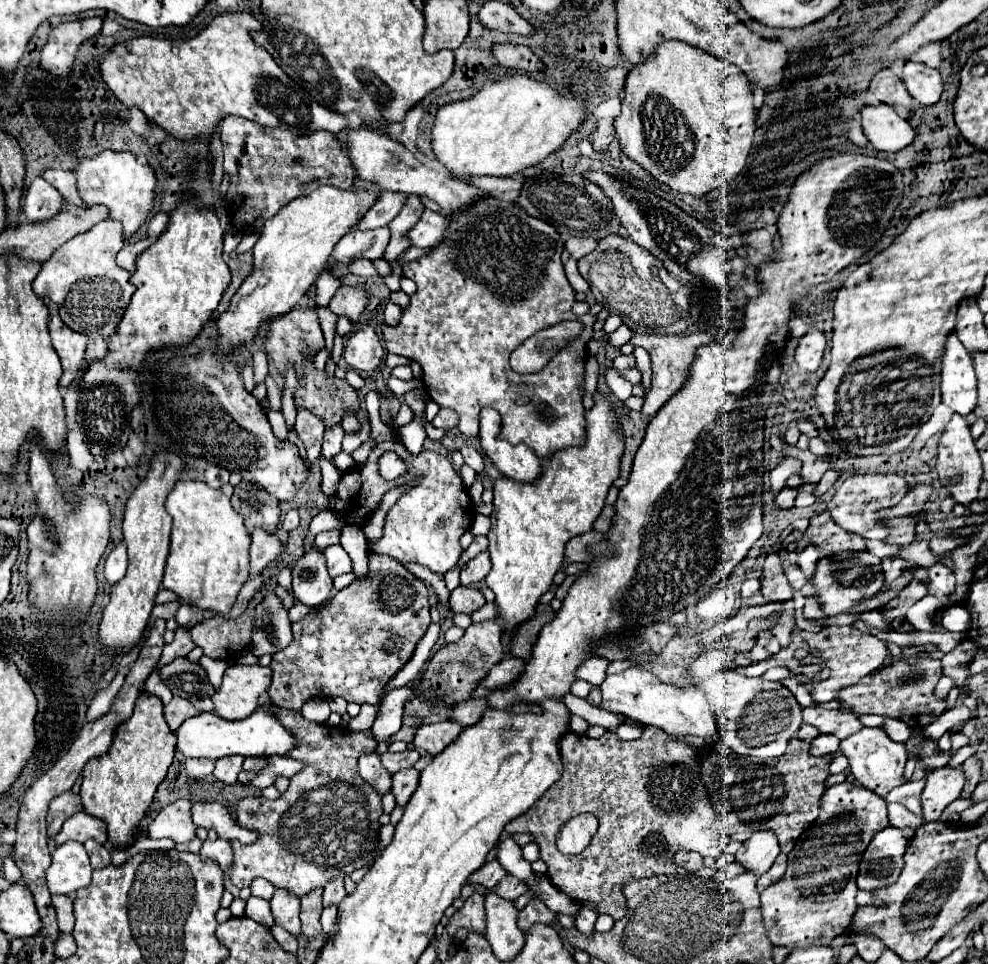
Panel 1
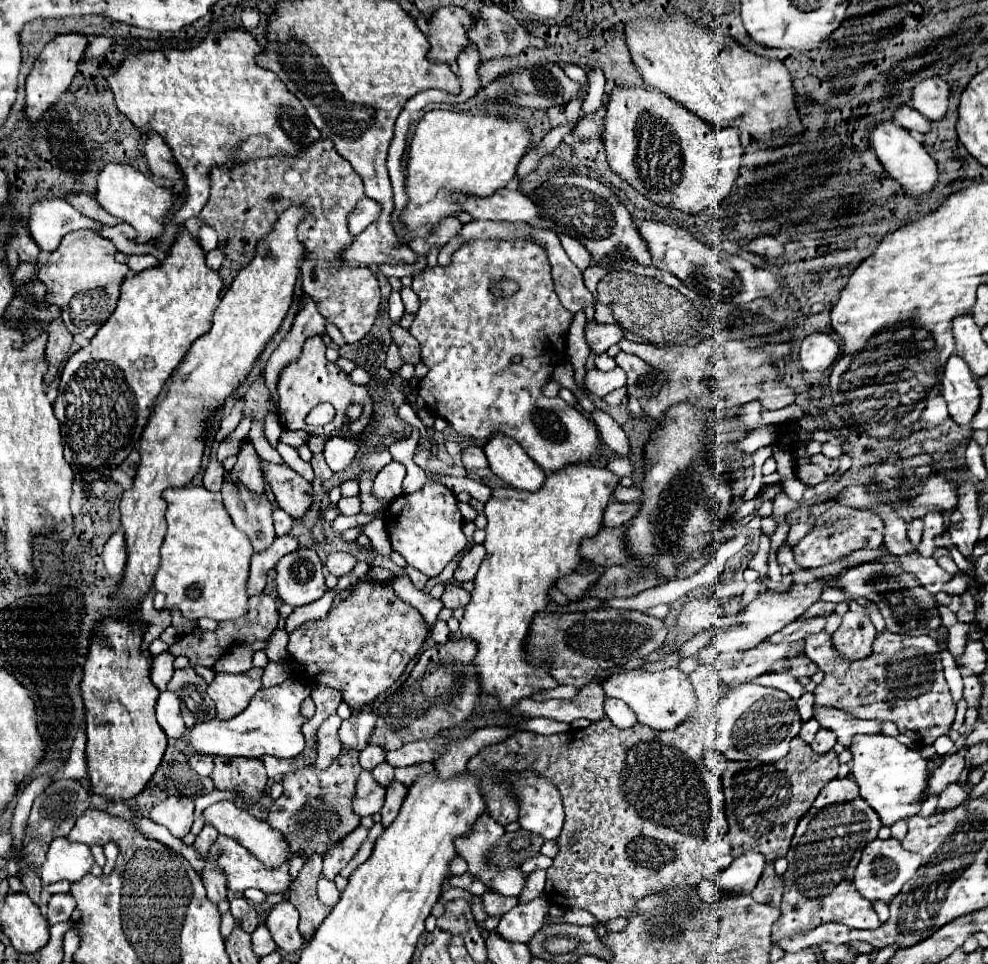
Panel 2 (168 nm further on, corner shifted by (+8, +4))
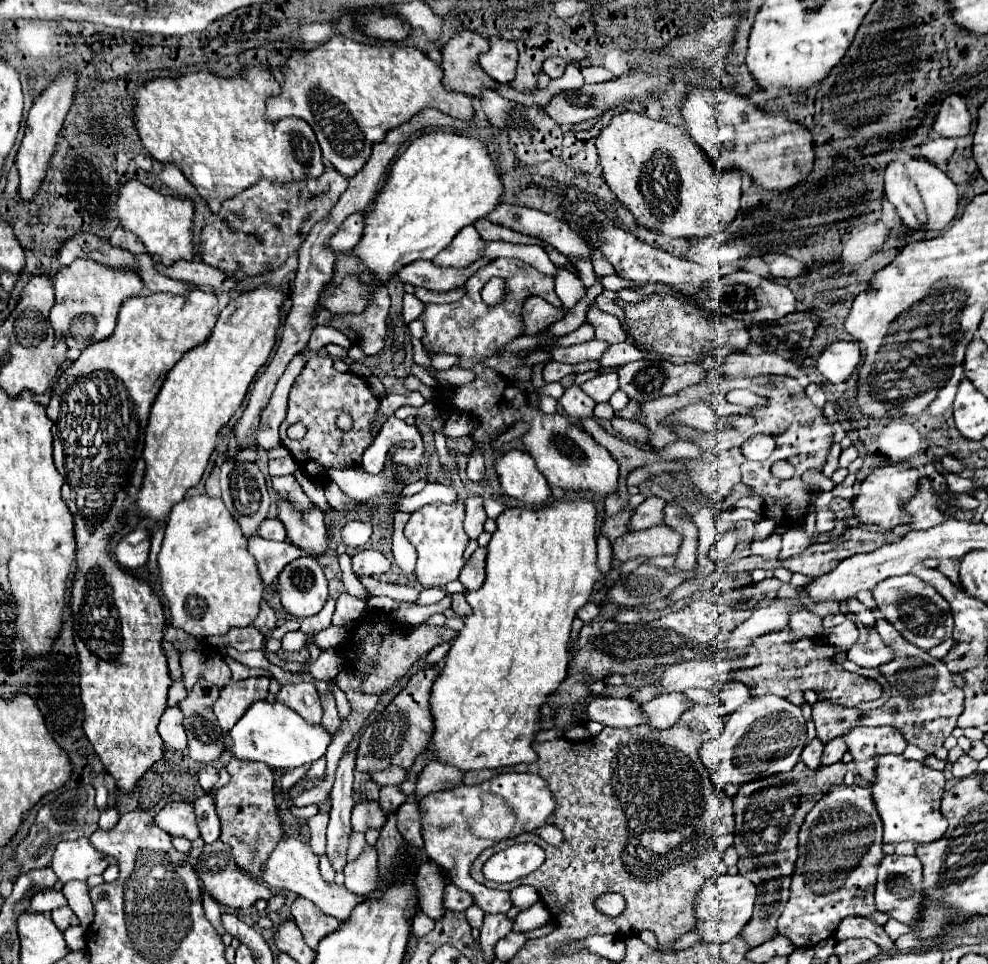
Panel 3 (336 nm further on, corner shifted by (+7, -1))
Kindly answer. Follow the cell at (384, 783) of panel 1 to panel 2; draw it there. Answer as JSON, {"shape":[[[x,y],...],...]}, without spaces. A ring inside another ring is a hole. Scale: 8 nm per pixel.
{"shape":[[[362,771],[358,785],[356,785],[356,797],[352,801],[352,811],[358,817],[366,817],[366,815],[372,817],[374,813],[380,813],[384,805],[384,793],[386,789],[374,781],[370,771]]]}

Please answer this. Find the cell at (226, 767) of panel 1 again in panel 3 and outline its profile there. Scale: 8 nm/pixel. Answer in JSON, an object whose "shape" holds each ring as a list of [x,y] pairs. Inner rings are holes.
{"shape":[[[235,758],[225,768],[231,780],[215,794],[217,814],[221,818],[221,842],[231,846],[237,866],[245,868],[249,874],[255,874],[257,862],[265,862],[265,856],[269,856],[269,850],[273,850],[277,838],[283,836],[273,798],[273,770],[263,762],[237,762]]]}

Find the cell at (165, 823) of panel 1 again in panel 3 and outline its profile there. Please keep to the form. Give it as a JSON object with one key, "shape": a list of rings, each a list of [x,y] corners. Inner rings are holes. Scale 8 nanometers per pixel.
{"shape":[[[169,802],[155,816],[155,824],[173,838],[187,838],[187,840],[199,838],[193,804],[187,804],[187,802]]]}

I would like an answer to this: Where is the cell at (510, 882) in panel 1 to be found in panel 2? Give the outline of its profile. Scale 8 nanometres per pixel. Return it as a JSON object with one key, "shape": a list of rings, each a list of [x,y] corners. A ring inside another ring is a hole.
{"shape":[[[486,891],[482,895],[482,905],[484,905],[484,911],[488,917],[502,917],[504,913],[508,913],[514,905],[518,903],[516,897],[502,897],[502,895],[496,895],[492,891]]]}

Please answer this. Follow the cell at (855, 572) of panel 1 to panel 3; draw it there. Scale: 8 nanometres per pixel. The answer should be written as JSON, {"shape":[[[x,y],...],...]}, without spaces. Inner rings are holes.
{"shape":[[[913,574],[885,578],[885,582],[879,582],[873,588],[873,600],[877,602],[877,608],[885,614],[887,622],[891,622],[901,632],[901,636],[905,636],[905,640],[919,646],[921,650],[929,650],[951,638],[953,616],[949,604],[933,586],[925,584]]]}

